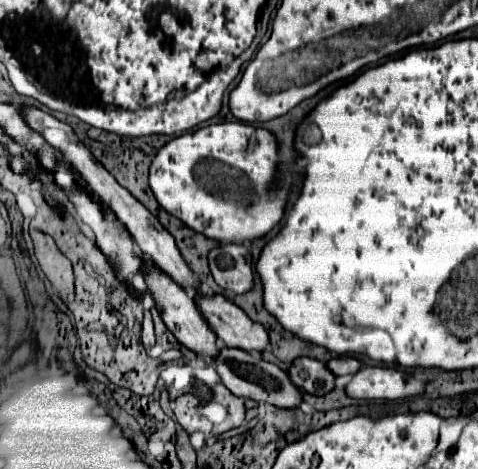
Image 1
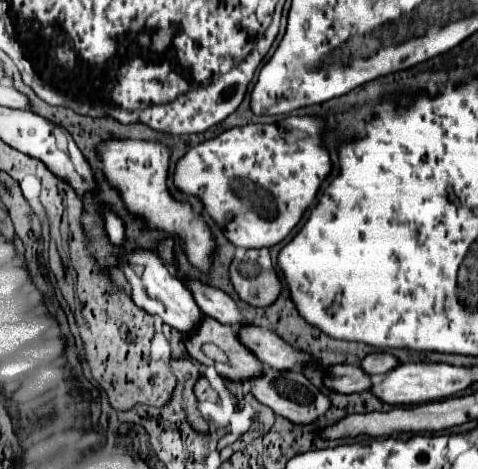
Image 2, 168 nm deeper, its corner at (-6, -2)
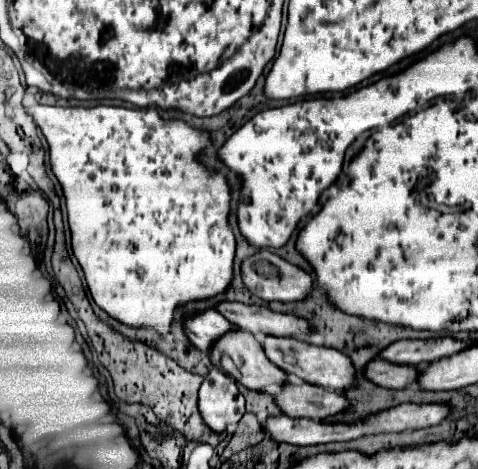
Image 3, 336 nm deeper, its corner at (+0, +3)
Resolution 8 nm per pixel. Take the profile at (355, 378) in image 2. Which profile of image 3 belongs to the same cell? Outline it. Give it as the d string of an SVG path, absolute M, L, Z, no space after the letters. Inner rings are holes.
M372 360L364 368L364 378L382 388L406 388L416 380L416 368L398 366L386 360Z

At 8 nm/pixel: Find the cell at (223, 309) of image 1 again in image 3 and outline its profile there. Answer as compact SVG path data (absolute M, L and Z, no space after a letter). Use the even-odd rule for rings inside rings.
M266 336L262 348L266 352L266 358L272 364L276 364L286 374L296 374L304 382L318 384L318 386L332 388L332 390L346 390L354 384L354 366L350 358L338 352L336 348L326 348L326 346L300 342L294 338L276 338L276 336Z

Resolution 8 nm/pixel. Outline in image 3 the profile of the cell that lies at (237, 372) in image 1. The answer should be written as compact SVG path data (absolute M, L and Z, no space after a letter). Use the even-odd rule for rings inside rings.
M286 382L280 386L280 392L274 394L276 406L282 414L290 418L314 418L324 420L342 412L348 402L342 394L332 388L322 388L308 382Z

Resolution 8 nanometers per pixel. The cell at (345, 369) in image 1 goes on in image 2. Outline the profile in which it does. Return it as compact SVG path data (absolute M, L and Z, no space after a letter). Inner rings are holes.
M372 353L366 355L362 361L362 369L370 375L386 375L390 373L390 369L396 369L398 365L400 361L390 353Z

